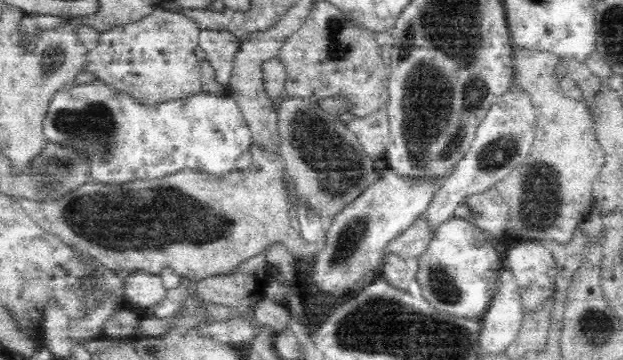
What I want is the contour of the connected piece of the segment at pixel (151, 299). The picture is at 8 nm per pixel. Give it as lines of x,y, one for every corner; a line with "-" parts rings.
133,271
129,273
125,288
127,299
142,309
162,304
167,297
168,287
159,274

